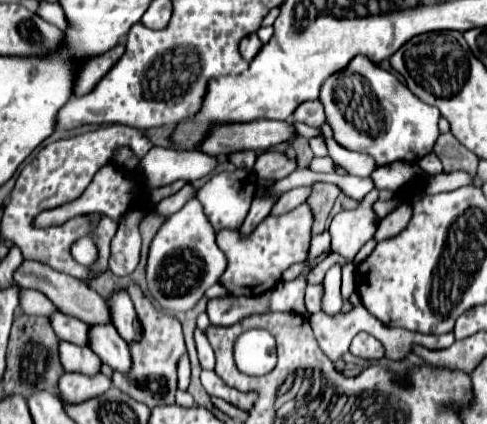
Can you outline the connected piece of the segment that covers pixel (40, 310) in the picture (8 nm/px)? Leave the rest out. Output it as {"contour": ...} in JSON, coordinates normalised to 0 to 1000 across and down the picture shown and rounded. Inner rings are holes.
{"contour":[[[43,682],[39,724],[51,741],[103,745],[117,726],[92,696],[68,682]]]}

